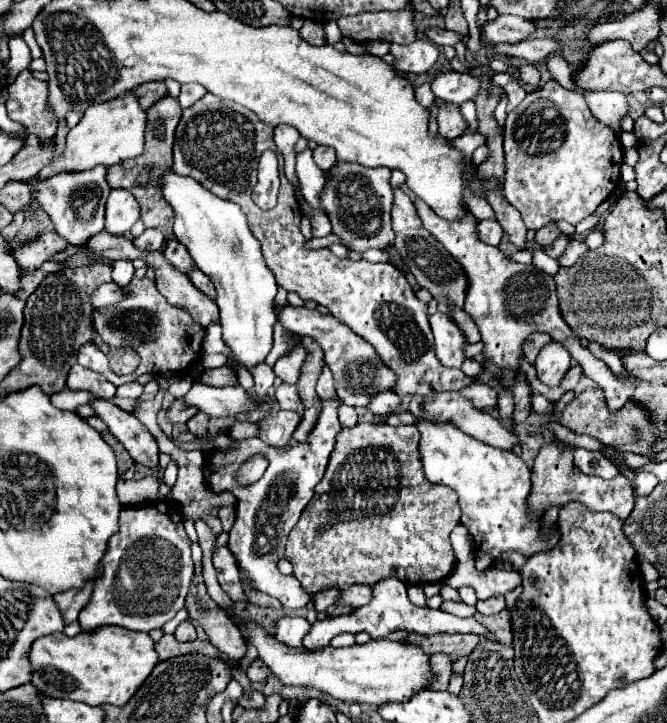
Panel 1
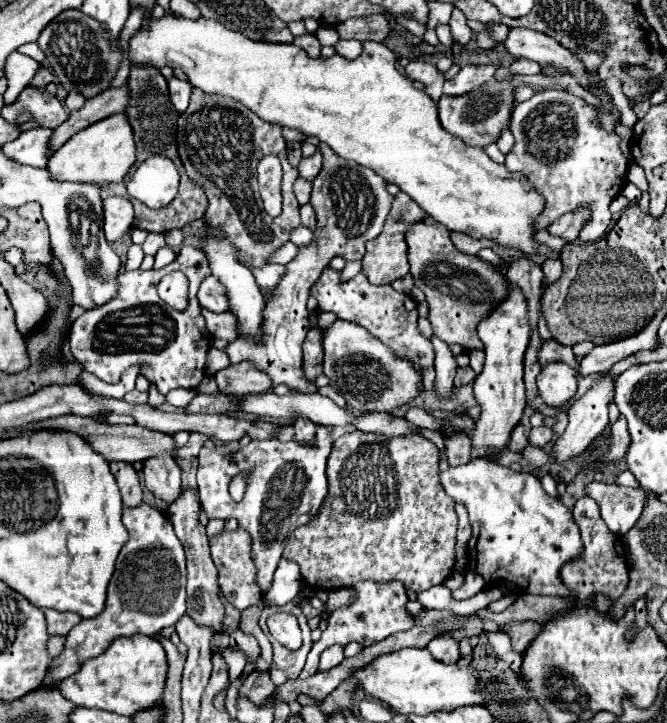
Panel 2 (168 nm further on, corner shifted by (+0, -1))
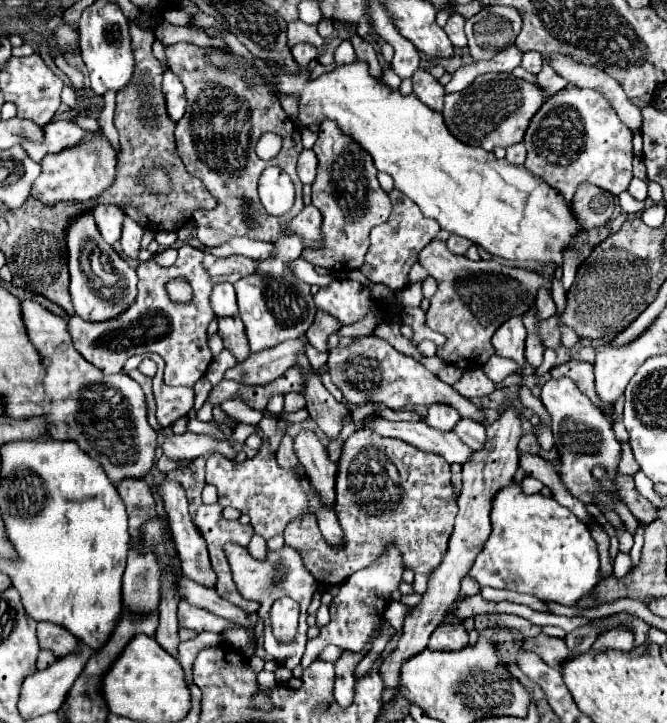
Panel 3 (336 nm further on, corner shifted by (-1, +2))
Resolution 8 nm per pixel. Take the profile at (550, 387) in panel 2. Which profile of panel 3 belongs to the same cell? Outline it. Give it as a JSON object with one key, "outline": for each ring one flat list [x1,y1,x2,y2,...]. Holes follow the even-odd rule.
{"outline":[[570,377,546,381,542,385,540,399,552,417,552,433,554,433,554,441,556,441,556,447,560,451,560,461,562,461,562,467,560,467,562,483,582,503,602,501,604,505,612,507,612,499,604,491,614,491,612,479,616,475,620,443,616,441,612,425,608,423,606,415,598,407,594,407,586,395,582,395,582,391,574,385,574,381,570,381],[594,465,604,465,608,469,608,477,596,481,590,475]]}

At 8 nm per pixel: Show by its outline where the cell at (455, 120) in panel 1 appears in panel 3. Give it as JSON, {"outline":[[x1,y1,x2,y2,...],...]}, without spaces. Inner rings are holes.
{"outline":[[486,73,480,75,470,87,444,97,444,123,454,137,468,145,480,145,486,151,496,147,510,147,520,143,528,121,544,103,538,85,516,79,512,73]]}

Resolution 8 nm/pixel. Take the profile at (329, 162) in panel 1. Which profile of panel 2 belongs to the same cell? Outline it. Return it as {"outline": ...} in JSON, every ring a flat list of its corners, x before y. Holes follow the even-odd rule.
{"outline":[[319,150,313,156,309,156,309,158,301,158,301,162,297,166,299,168,299,176,311,182,321,170,321,160,323,160,323,156,321,156]]}

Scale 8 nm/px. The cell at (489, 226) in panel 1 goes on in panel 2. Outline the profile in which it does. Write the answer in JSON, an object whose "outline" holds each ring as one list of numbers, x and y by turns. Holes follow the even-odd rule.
{"outline":[[453,232,451,240,453,240,455,248,461,250,463,254,477,254,481,248,493,248,495,246,495,244,489,244,489,240,473,240,471,236,465,236,459,232]]}

